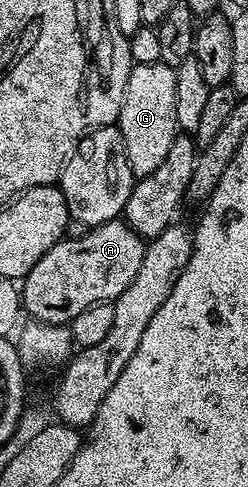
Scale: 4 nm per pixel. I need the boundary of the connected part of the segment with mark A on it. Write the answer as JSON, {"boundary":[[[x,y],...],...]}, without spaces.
{"boundary":[[[124,219],[94,225],[79,239],[57,242],[23,279],[23,305],[34,318],[57,318],[101,301],[113,303],[130,288],[145,257],[146,242]]]}

